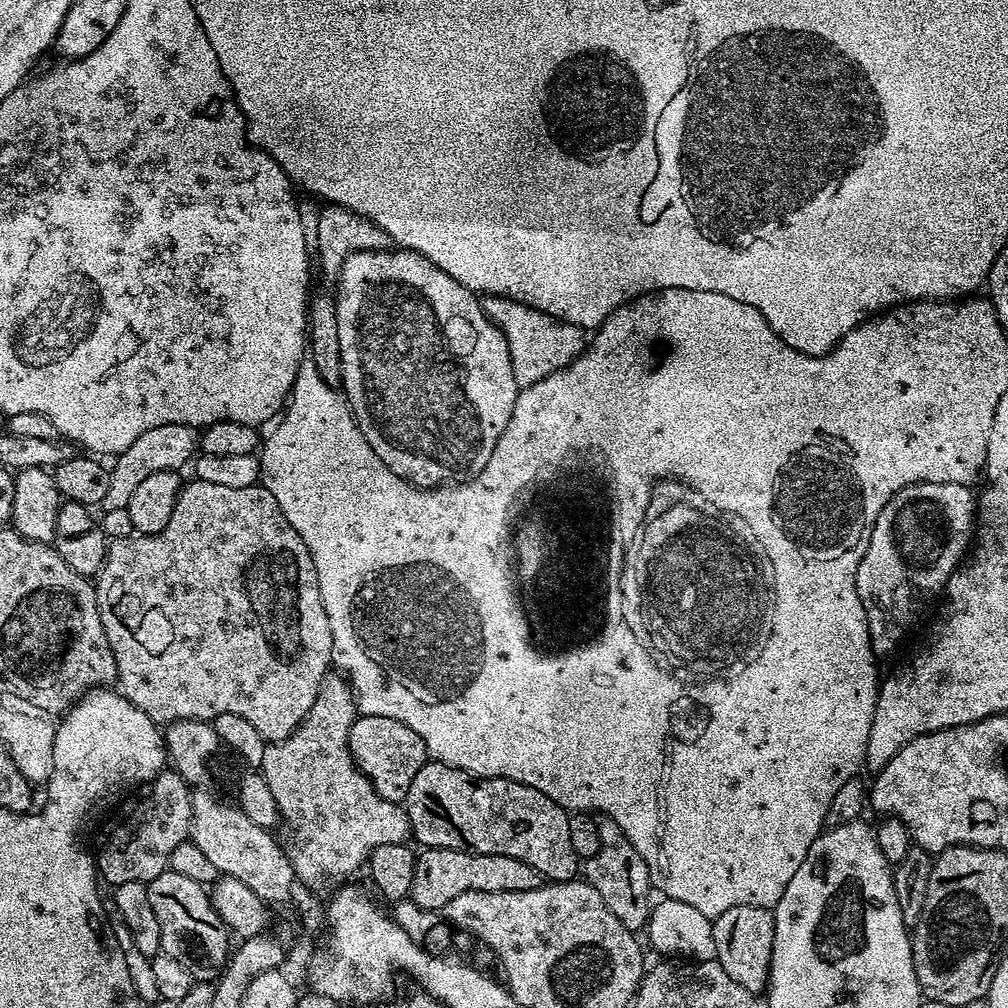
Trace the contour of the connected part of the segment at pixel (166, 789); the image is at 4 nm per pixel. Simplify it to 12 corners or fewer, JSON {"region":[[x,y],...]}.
{"region":[[147,785],[94,859],[112,886],[169,871],[192,830],[190,785]]}

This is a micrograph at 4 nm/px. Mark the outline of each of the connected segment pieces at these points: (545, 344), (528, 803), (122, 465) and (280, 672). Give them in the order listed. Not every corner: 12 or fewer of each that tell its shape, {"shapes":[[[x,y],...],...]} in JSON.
{"shapes":[[[504,296],[480,308],[503,331],[517,387],[575,360],[579,329]],[[429,759],[402,807],[421,849],[506,854],[548,882],[578,858],[534,786]],[[189,424],[154,426],[115,457],[103,507],[127,508],[138,482],[198,452]],[[195,478],[94,583],[157,726],[306,718],[334,664],[274,494]]]}

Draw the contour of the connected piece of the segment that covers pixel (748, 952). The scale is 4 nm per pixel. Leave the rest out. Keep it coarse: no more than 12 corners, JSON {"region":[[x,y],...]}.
{"region":[[730,906],[712,920],[715,960],[739,986],[768,988],[774,918]]}

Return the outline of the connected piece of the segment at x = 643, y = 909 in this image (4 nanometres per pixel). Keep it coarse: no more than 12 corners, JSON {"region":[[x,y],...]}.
{"region":[[596,825],[583,879],[633,934],[650,915],[648,864],[622,826]]}

